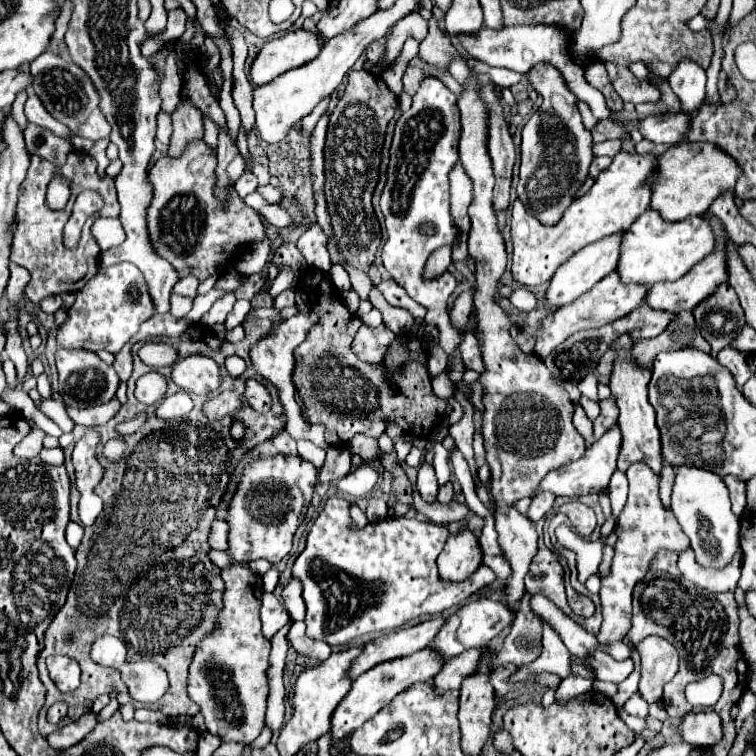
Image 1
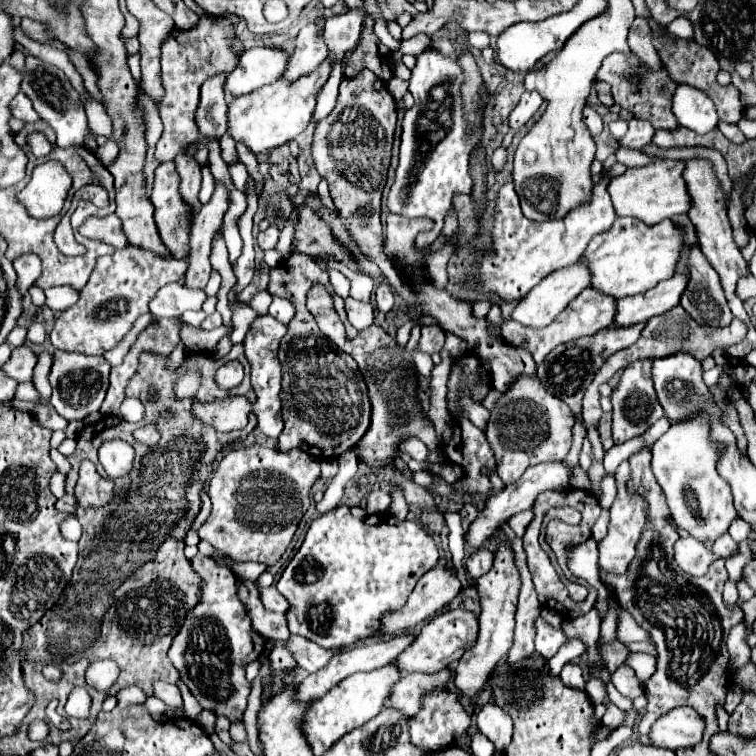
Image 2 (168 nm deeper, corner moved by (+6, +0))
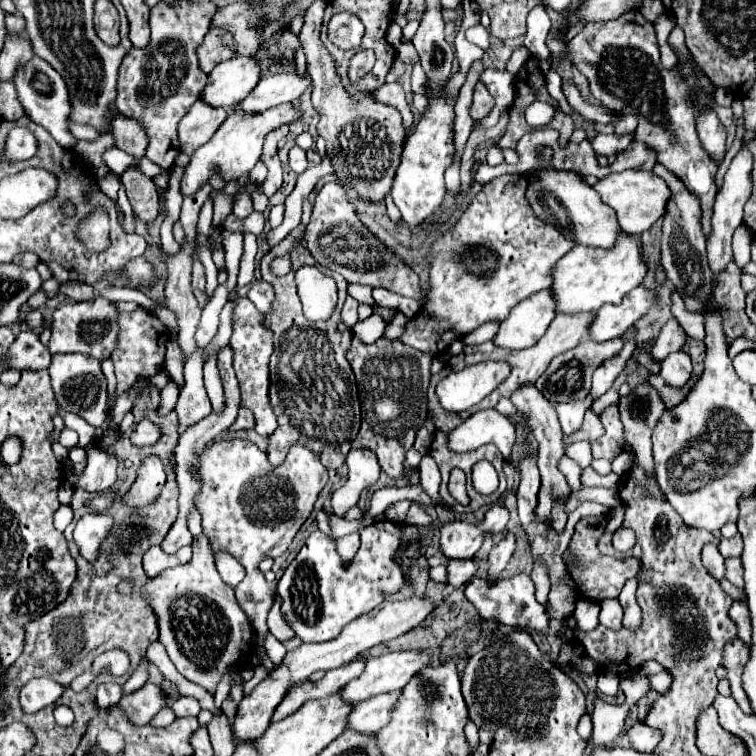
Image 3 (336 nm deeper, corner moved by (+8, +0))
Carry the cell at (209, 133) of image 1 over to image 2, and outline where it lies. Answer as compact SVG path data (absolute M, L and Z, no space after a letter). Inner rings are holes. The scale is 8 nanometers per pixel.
M209 166L202 167L201 173L202 173L202 183L198 197L201 204L204 205L209 201L209 199L213 194L215 179L210 171Z

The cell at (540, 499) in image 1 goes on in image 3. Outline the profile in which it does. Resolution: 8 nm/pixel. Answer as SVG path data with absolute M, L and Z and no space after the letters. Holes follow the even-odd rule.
M504 533L502 539L498 541L498 545L490 551L488 555L488 563L490 563L490 579L496 579L500 575L500 571L506 567L506 563L510 561L512 553L516 549L516 537L514 533Z

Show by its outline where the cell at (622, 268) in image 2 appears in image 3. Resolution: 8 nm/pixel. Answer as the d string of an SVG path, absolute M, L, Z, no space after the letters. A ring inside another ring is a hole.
M622 231L612 249L594 249L586 245L584 247L576 245L572 251L568 251L566 257L558 261L554 273L556 275L552 289L558 299L558 311L562 313L596 311L604 303L620 303L624 299L624 293L638 287L648 273L648 261L642 243L638 243L632 235Z

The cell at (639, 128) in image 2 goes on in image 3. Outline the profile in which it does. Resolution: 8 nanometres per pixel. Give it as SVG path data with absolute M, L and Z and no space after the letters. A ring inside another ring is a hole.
M626 133L626 135L598 135L594 141L592 141L592 149L596 155L618 155L622 151L628 149L628 145L634 143L634 133Z

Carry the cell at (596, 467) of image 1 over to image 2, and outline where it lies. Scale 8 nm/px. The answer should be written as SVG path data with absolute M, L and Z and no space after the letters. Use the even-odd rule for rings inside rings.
M540 463L540 465L532 465L530 469L526 469L526 473L512 485L506 485L506 489L498 495L490 495L486 501L486 507L482 509L482 513L470 523L468 533L464 535L464 541L470 549L480 549L498 529L500 525L504 525L512 515L530 509L530 505L534 503L534 497L542 491L554 491L556 487L568 487L568 467L564 463Z

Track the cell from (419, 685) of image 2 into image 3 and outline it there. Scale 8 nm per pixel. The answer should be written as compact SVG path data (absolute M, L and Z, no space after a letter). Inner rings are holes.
M400 691L380 693L380 697L360 701L360 705L356 705L350 713L350 727L364 733L380 731L388 723L388 717L392 717L392 705L396 705L396 697L400 697Z

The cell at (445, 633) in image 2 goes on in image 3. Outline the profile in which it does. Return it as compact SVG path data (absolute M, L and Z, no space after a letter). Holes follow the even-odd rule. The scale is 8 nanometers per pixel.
M414 649L372 657L366 661L364 673L342 689L342 697L346 701L358 703L386 691L402 689L416 675L416 671L430 663L432 659L426 651Z

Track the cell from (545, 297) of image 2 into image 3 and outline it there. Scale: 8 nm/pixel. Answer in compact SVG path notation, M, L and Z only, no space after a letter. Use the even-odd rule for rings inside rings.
M550 287L544 293L534 293L512 309L512 317L500 323L500 331L492 341L506 349L532 347L556 317L556 305L558 301Z

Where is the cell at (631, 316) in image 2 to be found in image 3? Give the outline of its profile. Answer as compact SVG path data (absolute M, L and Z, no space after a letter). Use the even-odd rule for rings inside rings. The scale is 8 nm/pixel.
M644 285L632 289L630 293L626 293L626 297L622 299L620 305L604 305L596 311L594 323L590 325L590 337L594 341L608 341L608 339L622 337L640 317L644 317L654 307L656 301L658 301L658 291L656 289L646 289Z

